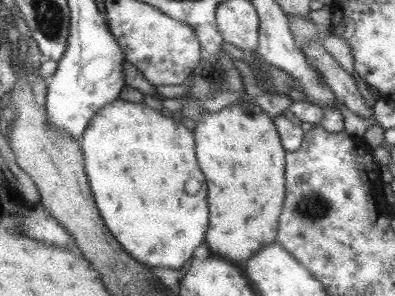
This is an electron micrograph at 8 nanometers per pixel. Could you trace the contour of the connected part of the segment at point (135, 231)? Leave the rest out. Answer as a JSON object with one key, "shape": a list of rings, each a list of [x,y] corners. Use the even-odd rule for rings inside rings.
{"shape":[[[115,99],[111,104],[99,108],[97,112],[89,119],[88,125],[81,133],[81,146],[80,151],[82,154],[84,171],[87,177],[87,182],[92,192],[92,197],[100,214],[101,220],[105,225],[105,228],[109,231],[109,234],[122,246],[122,249],[131,257],[134,258],[140,265],[144,265],[146,268],[171,268],[182,270],[184,266],[187,266],[191,260],[191,254],[195,250],[196,246],[202,243],[203,234],[205,234],[205,228],[207,228],[207,190],[205,190],[205,182],[203,182],[203,174],[199,172],[197,168],[197,162],[195,162],[195,154],[193,154],[193,133],[192,130],[187,129],[182,123],[177,120],[173,115],[169,115],[165,112],[158,112],[151,107],[148,107],[143,102],[135,103],[128,102],[122,99]],[[187,178],[197,178],[201,188],[195,192],[195,194],[185,194],[185,180]]]}

